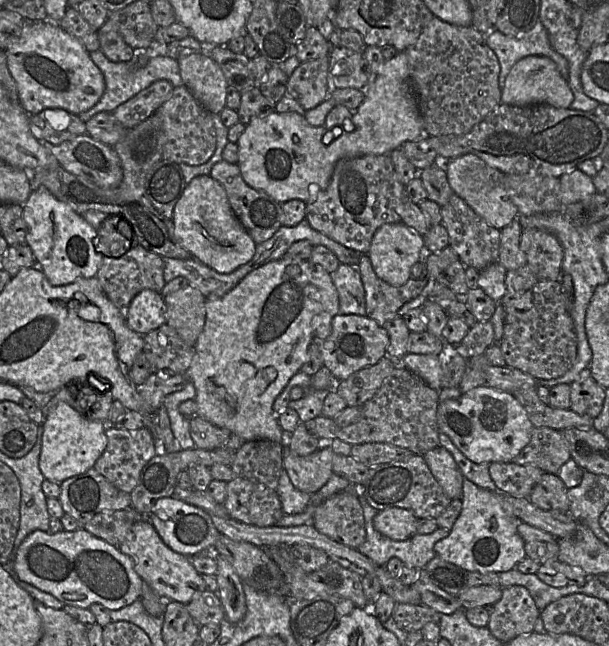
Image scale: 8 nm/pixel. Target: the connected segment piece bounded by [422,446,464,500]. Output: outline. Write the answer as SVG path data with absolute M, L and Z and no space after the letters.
M437 447L422 455L431 473L450 499L461 499L464 476L452 454L443 447Z

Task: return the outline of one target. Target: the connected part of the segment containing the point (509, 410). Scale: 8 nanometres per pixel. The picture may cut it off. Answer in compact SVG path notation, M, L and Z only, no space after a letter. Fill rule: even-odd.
M486 385L471 389L458 398L440 402L438 427L474 463L508 463L531 439L533 424L521 403L510 393Z

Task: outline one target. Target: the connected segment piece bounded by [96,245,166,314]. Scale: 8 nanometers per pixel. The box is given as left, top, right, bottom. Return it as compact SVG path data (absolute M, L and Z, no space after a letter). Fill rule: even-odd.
M136 245L119 258L103 257L96 278L107 297L124 314L133 298L148 289L161 294L164 280L164 258Z

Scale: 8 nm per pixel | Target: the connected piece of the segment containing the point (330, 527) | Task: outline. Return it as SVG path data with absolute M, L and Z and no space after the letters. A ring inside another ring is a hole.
M346 490L327 498L315 508L312 526L332 540L355 549L366 539L361 504L354 493Z

